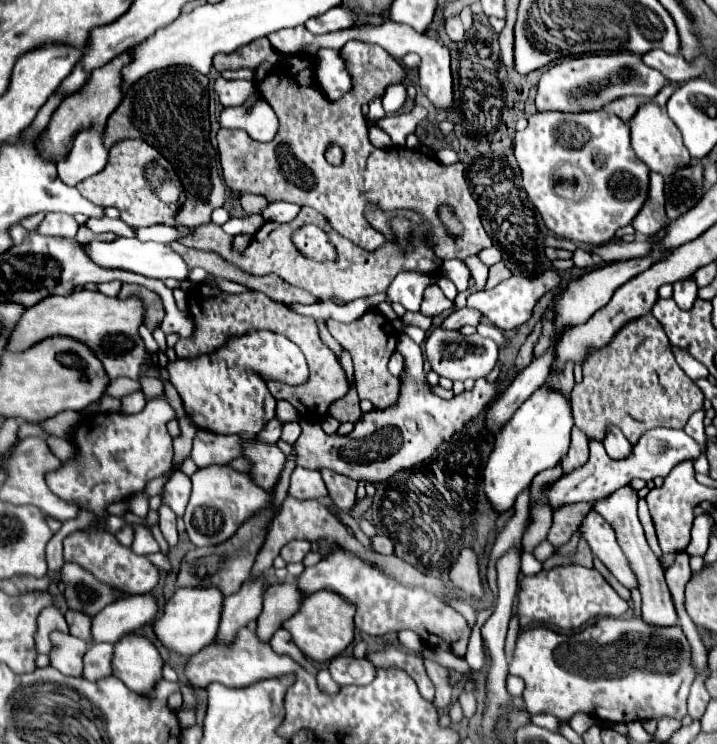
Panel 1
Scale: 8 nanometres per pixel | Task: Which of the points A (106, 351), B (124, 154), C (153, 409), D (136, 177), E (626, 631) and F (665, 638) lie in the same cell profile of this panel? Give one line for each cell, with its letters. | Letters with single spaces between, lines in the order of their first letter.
A
B D
C
E F

